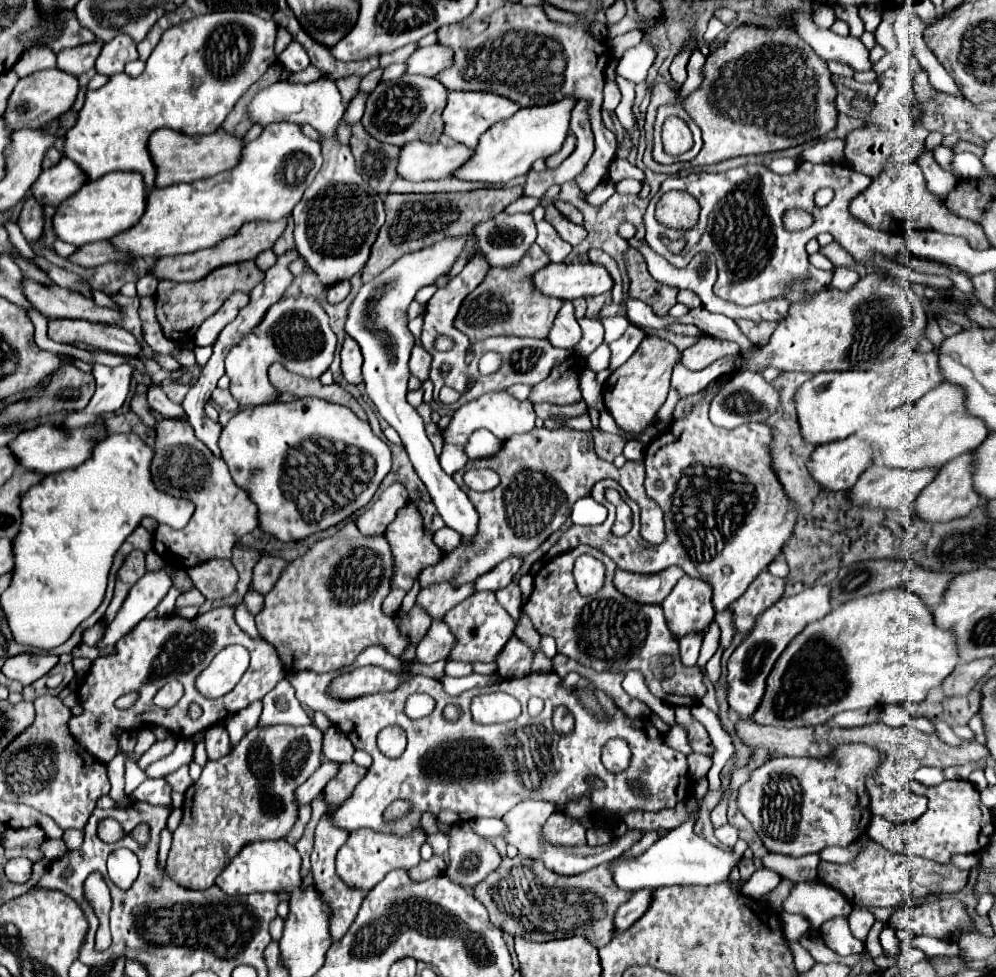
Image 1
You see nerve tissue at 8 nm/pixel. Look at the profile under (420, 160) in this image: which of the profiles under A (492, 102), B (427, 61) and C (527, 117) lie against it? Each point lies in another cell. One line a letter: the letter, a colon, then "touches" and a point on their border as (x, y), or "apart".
A: touches (456, 141)
B: apart
C: touches (461, 164)

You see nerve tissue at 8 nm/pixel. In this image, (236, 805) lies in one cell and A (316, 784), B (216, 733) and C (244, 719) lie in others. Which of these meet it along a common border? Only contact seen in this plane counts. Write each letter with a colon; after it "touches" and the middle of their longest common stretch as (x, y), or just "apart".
A: touches (299, 785)
B: touches (221, 757)
C: touches (244, 735)

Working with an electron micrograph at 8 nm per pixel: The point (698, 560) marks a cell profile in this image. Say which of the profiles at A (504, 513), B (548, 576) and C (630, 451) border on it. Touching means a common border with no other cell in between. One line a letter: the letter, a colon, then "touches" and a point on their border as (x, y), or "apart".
A: touches (603, 479)
B: touches (594, 548)
C: touches (643, 453)

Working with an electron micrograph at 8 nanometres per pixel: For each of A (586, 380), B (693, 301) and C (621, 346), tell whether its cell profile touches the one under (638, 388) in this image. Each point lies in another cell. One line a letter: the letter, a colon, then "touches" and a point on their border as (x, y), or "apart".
A: touches (602, 397)
B: apart
C: touches (631, 355)

